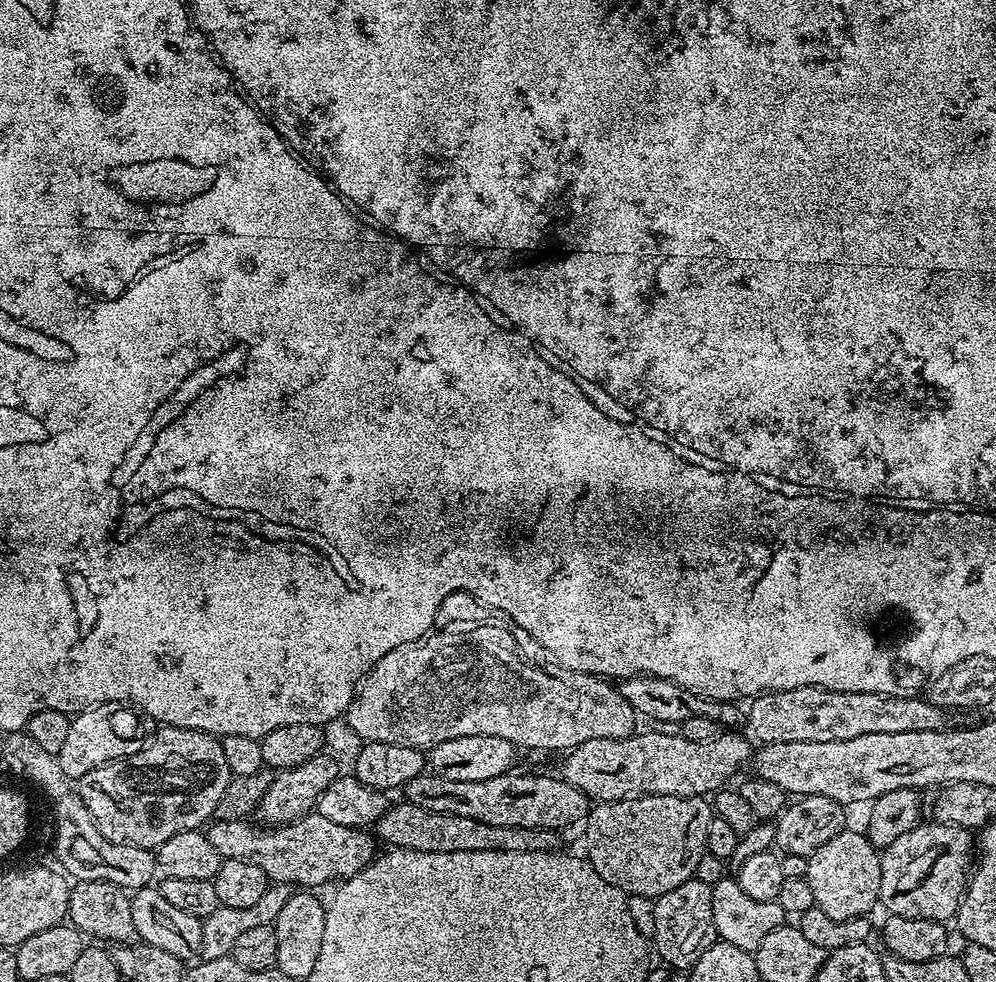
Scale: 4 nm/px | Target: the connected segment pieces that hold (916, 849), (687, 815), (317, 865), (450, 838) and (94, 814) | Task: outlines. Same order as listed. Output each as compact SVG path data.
M921 822L906 834L894 838L888 847L883 849L880 857L882 866L882 886L880 887L879 907L885 908L888 916L902 918L926 918L948 922L955 917L960 899L968 886L968 877L974 867L974 836L971 831L953 824Z
M639 796L633 800L619 800L618 802L610 802L609 804L597 803L583 821L583 824L585 823L585 850L583 849L583 851L586 853L586 859L594 866L594 870L598 870L598 874L602 874L602 878L606 878L606 882L610 882L610 886L622 890L629 897L647 896L655 898L666 894L670 890L674 890L674 886L682 886L682 882L695 877L698 862L706 854L706 826L710 826L713 815L711 803L702 796Z
M315 814L279 826L252 823L248 820L216 820L207 825L206 835L221 858L254 862L254 866L262 866L273 884L287 884L300 890L320 890L316 888L331 880L343 882L358 874L378 855L378 844L371 831L338 826L338 822L330 822L330 818Z
M407 802L393 803L376 819L374 836L381 845L406 850L422 850L426 854L458 854L458 850L514 850L515 852L554 852L561 846L551 828L515 828L490 826L474 818L458 818L458 814L438 814L422 810Z
M161 727L160 732L151 733L134 754L110 762L98 770L90 770L78 782L78 794L90 810L90 818L102 830L110 842L122 846L139 848L160 848L166 838L174 834L194 832L203 829L215 817L218 798L222 798L226 786L232 781L230 766L226 766L226 754L222 754L220 740L208 732L193 728Z

